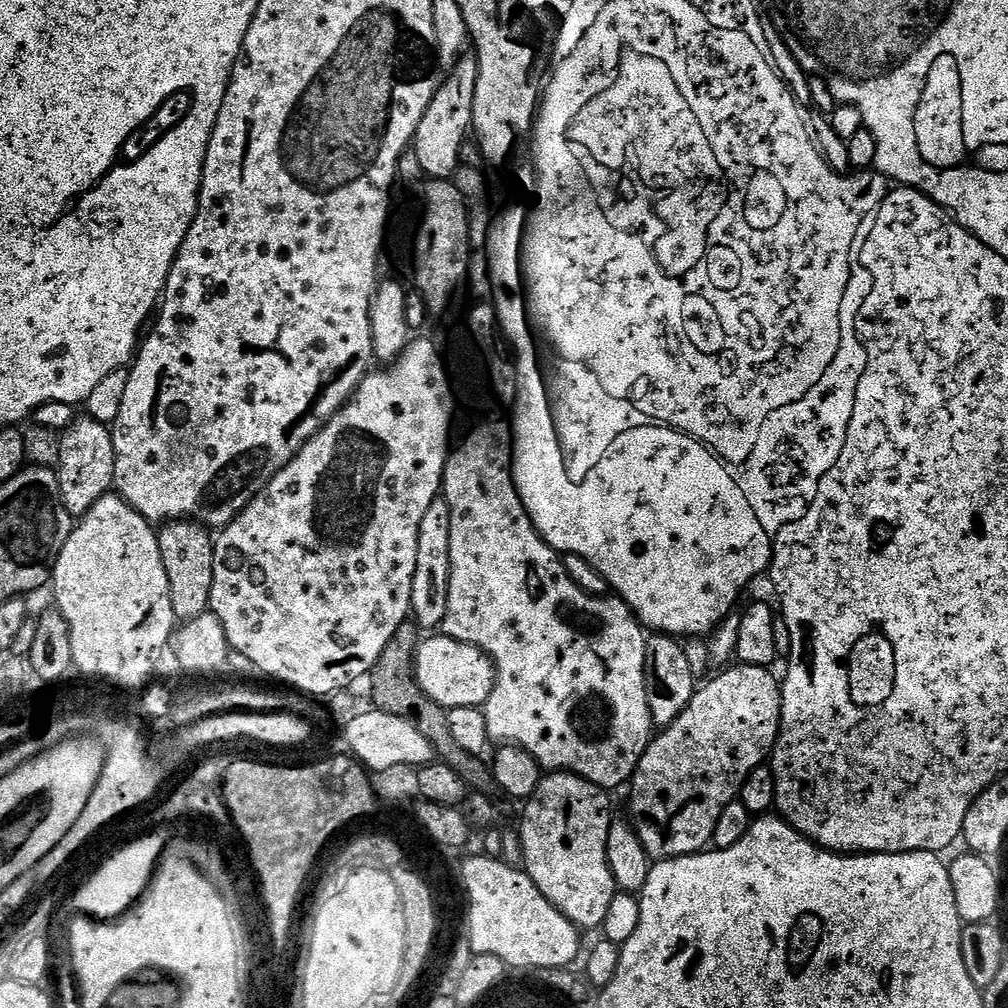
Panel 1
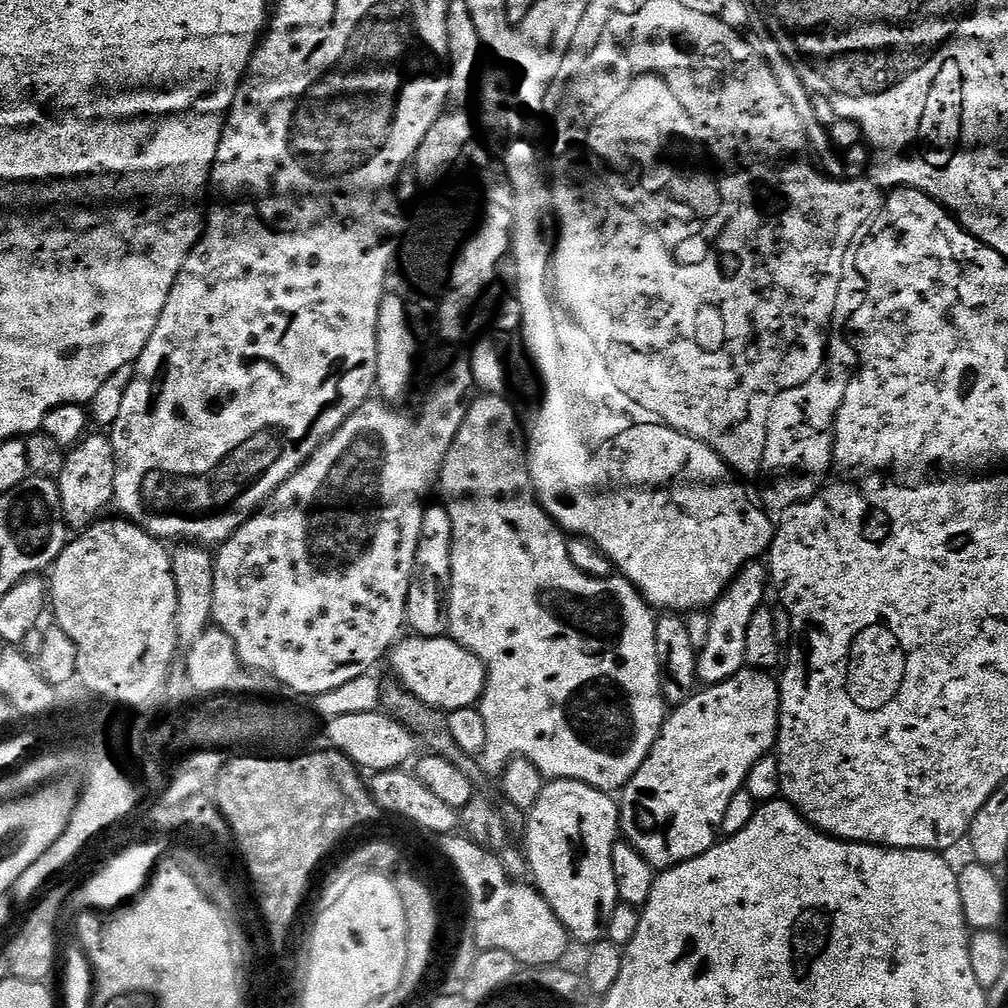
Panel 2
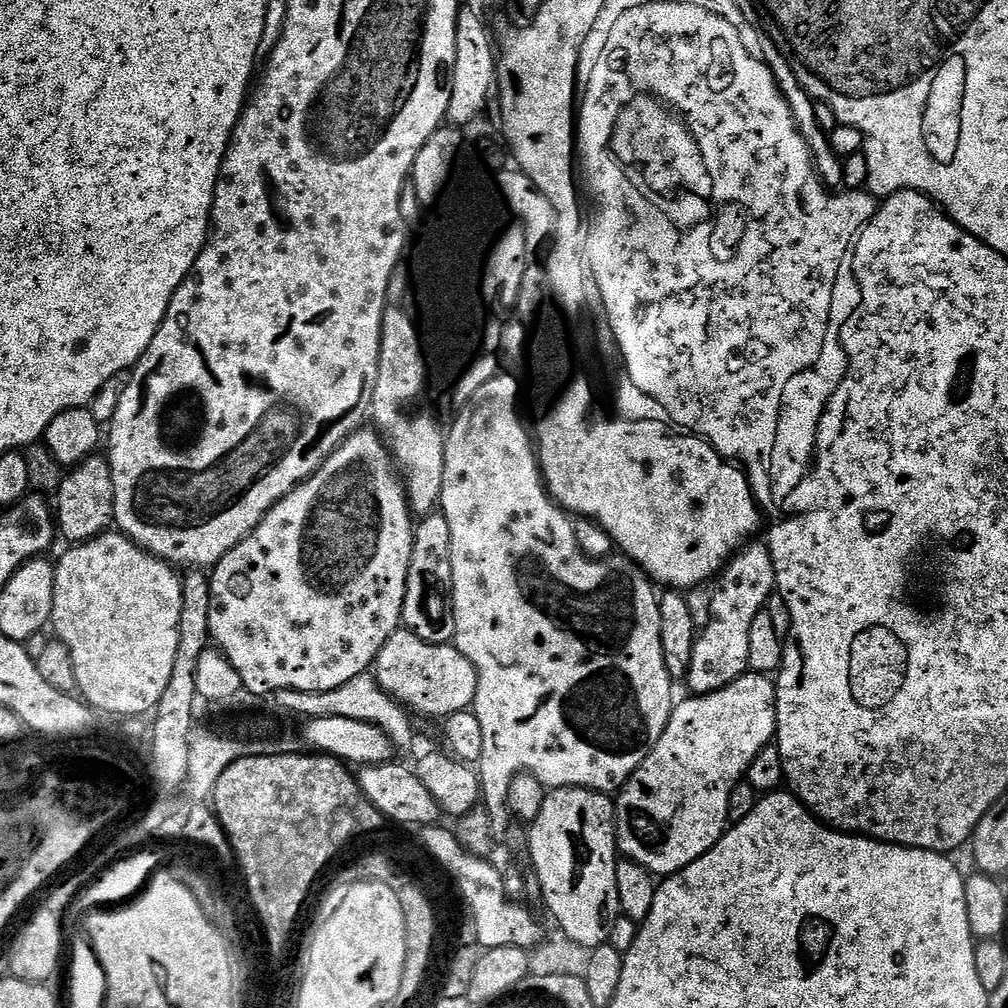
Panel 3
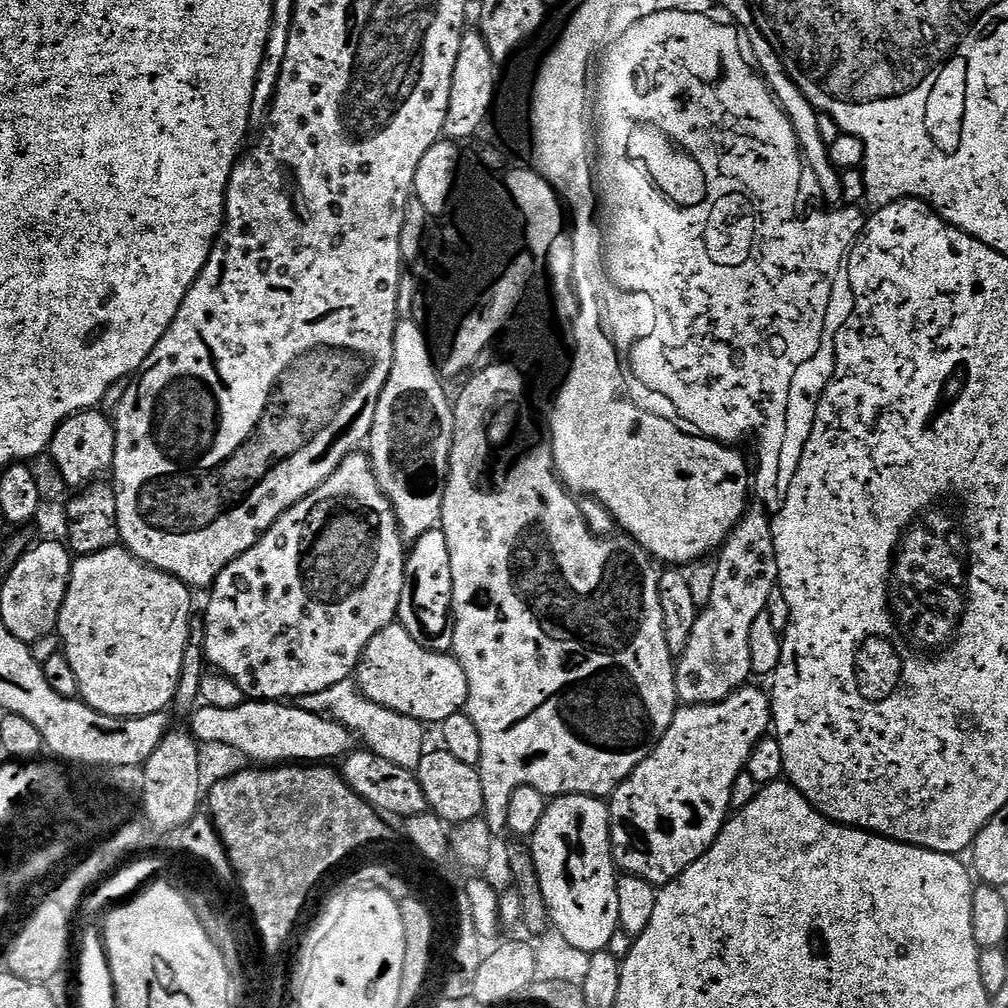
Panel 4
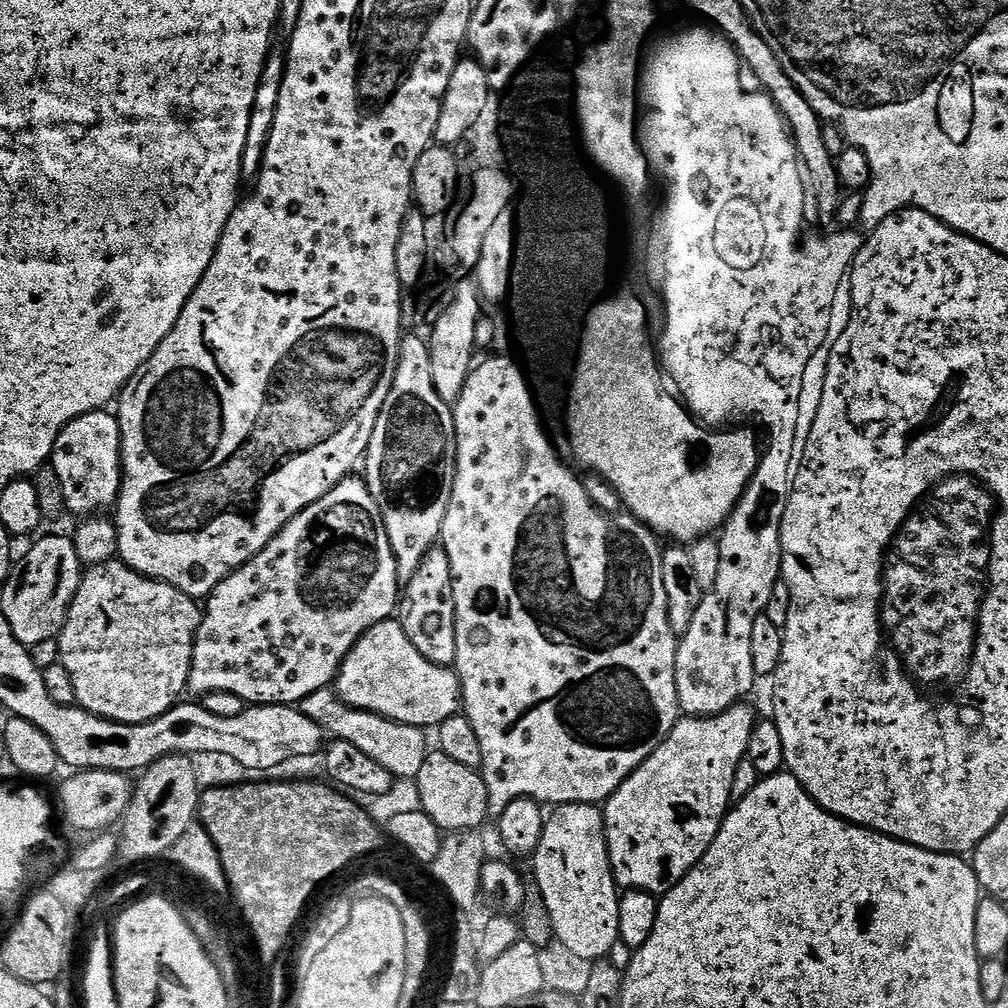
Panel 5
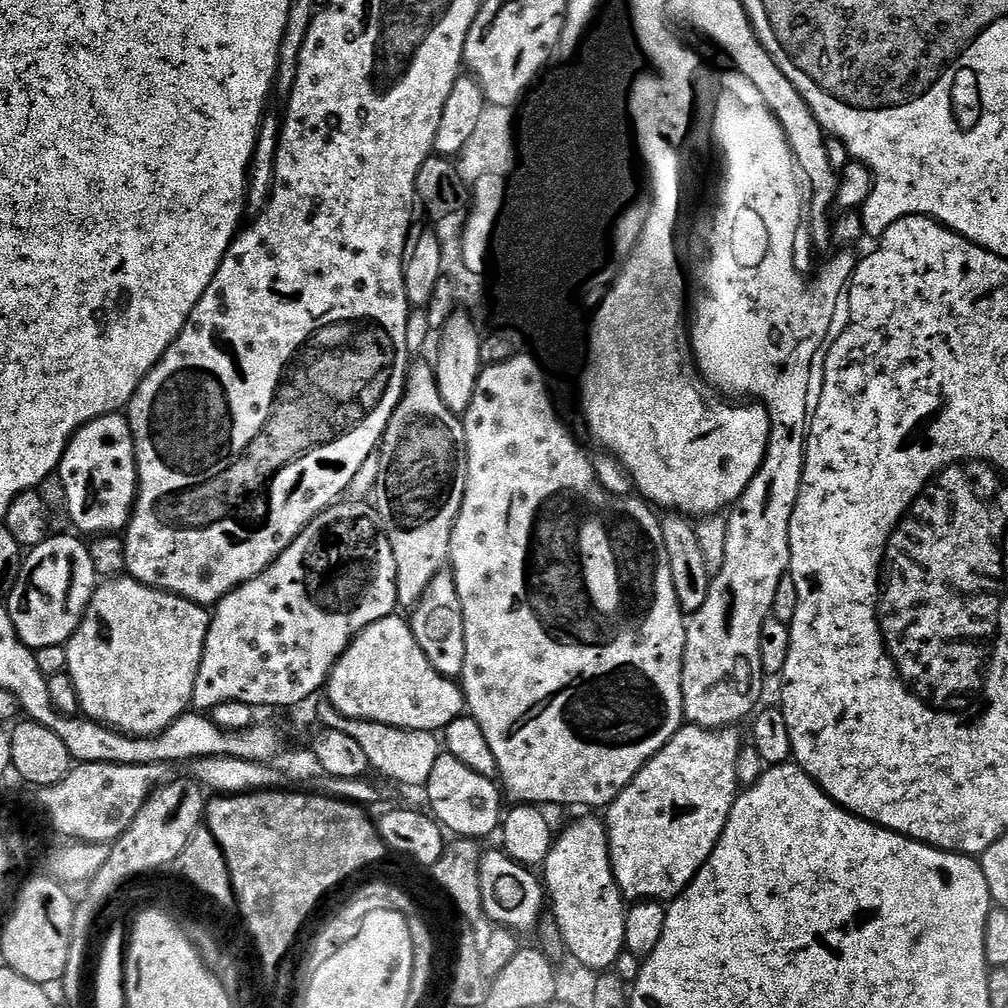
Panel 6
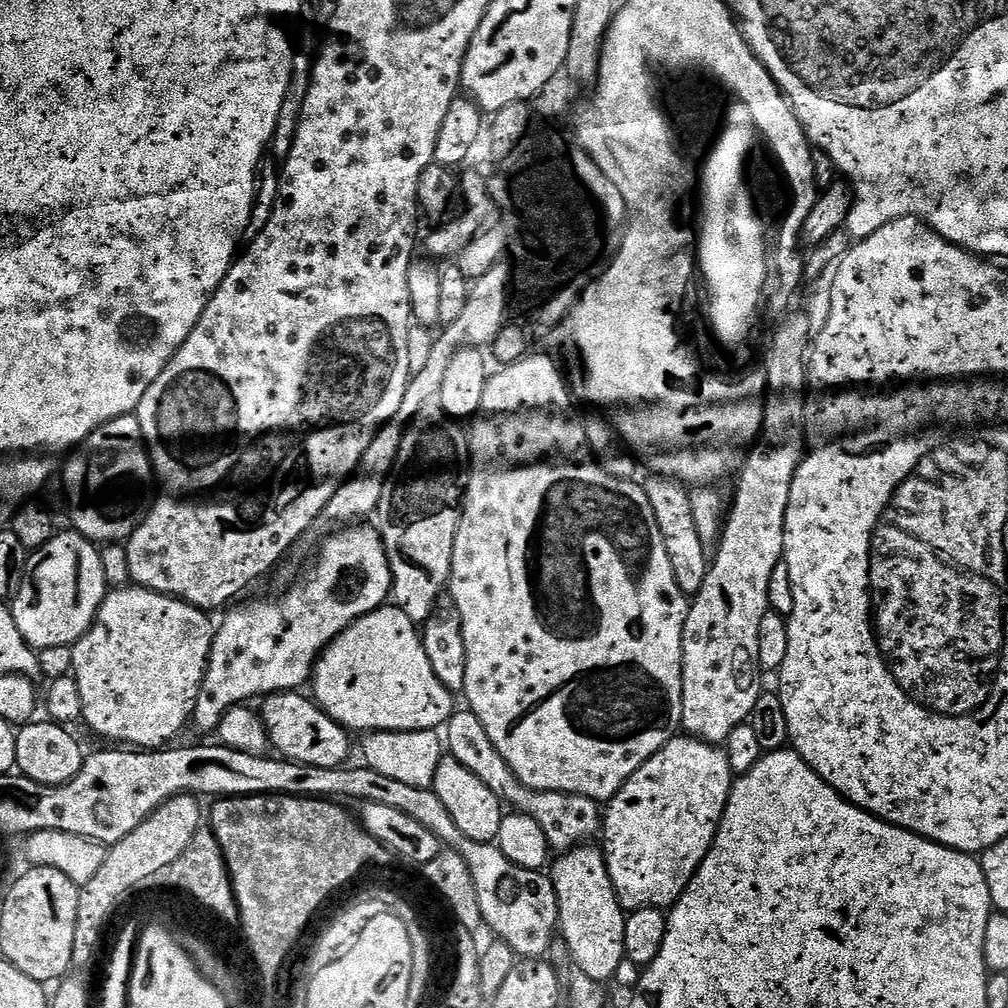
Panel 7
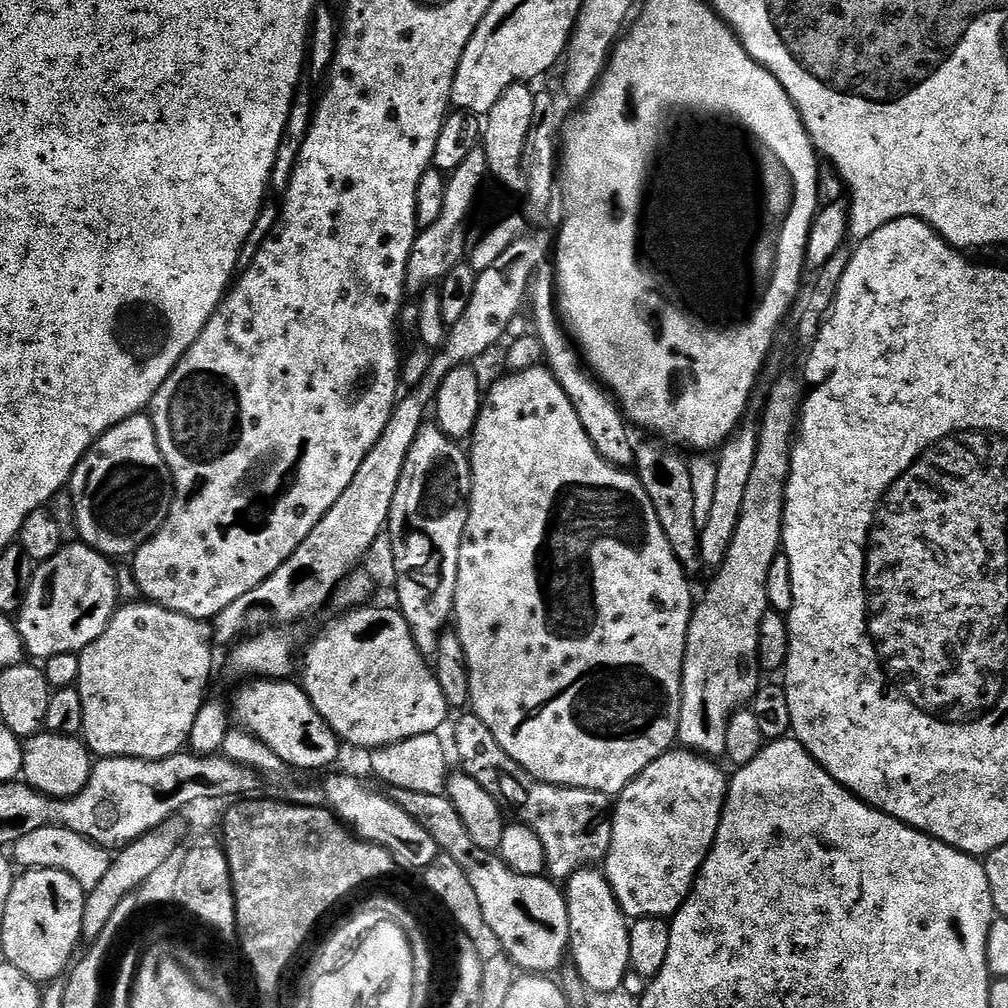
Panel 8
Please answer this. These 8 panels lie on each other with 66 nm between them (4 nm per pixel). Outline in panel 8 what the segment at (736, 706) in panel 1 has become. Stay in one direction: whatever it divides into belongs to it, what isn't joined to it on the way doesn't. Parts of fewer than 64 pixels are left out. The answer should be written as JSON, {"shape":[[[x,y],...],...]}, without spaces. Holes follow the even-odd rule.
{"shape":[[[673,750],[662,754],[654,762],[650,762],[650,766],[646,766],[646,770],[642,770],[642,774],[633,778],[620,791],[620,795],[615,797],[612,810],[610,850],[603,858],[602,871],[614,890],[614,898],[618,902],[618,906],[624,911],[624,915],[628,917],[629,921],[641,920],[642,918],[671,918],[675,916],[676,911],[683,906],[688,895],[692,893],[692,883],[696,880],[696,875],[700,873],[702,862],[708,857],[708,851],[711,850],[714,838],[718,834],[718,826],[724,813],[724,801],[728,798],[729,777],[726,772],[724,776],[723,770],[716,764],[719,763],[715,759],[702,756],[698,752]]]}

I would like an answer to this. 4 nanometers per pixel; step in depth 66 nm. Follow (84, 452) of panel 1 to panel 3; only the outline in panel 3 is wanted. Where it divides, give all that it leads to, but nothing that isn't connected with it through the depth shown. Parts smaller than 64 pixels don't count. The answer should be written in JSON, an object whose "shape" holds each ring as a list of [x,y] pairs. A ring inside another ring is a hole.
{"shape":[[[97,454],[88,457],[83,463],[71,469],[62,481],[56,493],[56,499],[58,500],[56,504],[54,502],[54,516],[57,521],[57,529],[59,535],[68,540],[67,543],[75,546],[109,531],[114,522],[114,482],[107,459],[103,455]]]}

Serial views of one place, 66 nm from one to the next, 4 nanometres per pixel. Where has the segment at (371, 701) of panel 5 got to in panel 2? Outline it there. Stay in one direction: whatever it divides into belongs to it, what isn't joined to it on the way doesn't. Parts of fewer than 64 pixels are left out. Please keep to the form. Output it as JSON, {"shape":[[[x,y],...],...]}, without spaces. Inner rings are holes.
{"shape":[[[416,636],[411,639],[401,639],[390,653],[395,679],[403,684],[404,689],[431,708],[439,708],[445,713],[473,707],[484,693],[486,677],[483,662],[448,636]]]}

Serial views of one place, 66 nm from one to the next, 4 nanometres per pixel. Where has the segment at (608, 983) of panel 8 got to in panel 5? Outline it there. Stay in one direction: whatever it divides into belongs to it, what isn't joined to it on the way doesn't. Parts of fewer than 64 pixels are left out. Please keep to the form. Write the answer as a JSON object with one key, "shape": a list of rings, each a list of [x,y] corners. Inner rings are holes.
{"shape":[[[561,804],[544,822],[542,842],[538,842],[530,863],[536,871],[534,883],[540,887],[546,910],[554,921],[556,940],[582,959],[595,962],[609,955],[618,934],[618,906],[621,893],[612,877],[604,814],[594,804]]]}

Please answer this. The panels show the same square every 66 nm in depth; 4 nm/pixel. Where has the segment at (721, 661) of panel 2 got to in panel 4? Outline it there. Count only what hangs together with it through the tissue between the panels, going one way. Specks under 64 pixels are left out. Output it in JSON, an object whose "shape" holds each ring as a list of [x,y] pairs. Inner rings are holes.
{"shape":[[[749,511],[728,535],[719,549],[719,556],[720,560],[715,561],[714,591],[710,593],[710,602],[700,609],[700,616],[694,622],[694,630],[690,634],[690,642],[686,642],[686,650],[675,661],[676,698],[684,706],[722,702],[753,679],[750,666],[750,626],[754,626],[754,618],[758,618],[758,614],[766,611],[770,594],[777,588],[780,579],[769,513]]]}

